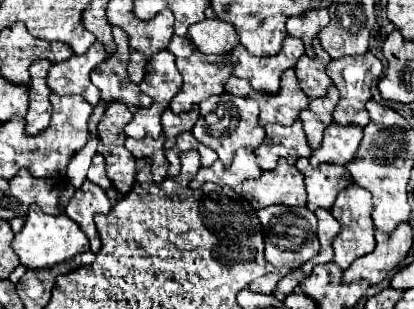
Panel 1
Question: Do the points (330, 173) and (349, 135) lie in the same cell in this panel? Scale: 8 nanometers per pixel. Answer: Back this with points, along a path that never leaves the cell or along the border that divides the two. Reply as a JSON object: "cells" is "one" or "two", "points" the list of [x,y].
{"cells":"two","points":[[309,159],[309,162],[314,167],[320,166],[324,163],[347,165]]}

